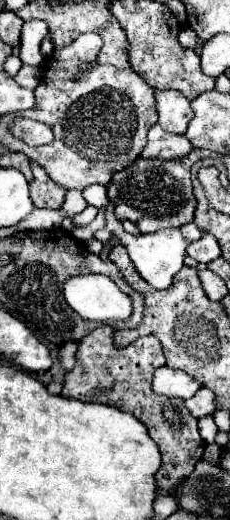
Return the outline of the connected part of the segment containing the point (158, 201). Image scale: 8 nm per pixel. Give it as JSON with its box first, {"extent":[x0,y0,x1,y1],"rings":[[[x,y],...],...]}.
{"extent":[107,150,201,232],"rings":[[[191,150],[189,156],[179,160],[143,158],[129,164],[125,170],[113,174],[107,184],[107,196],[115,204],[115,216],[119,220],[131,220],[141,232],[157,232],[169,226],[183,226],[193,220],[195,196],[191,188],[191,166],[201,160],[201,150]]]}

